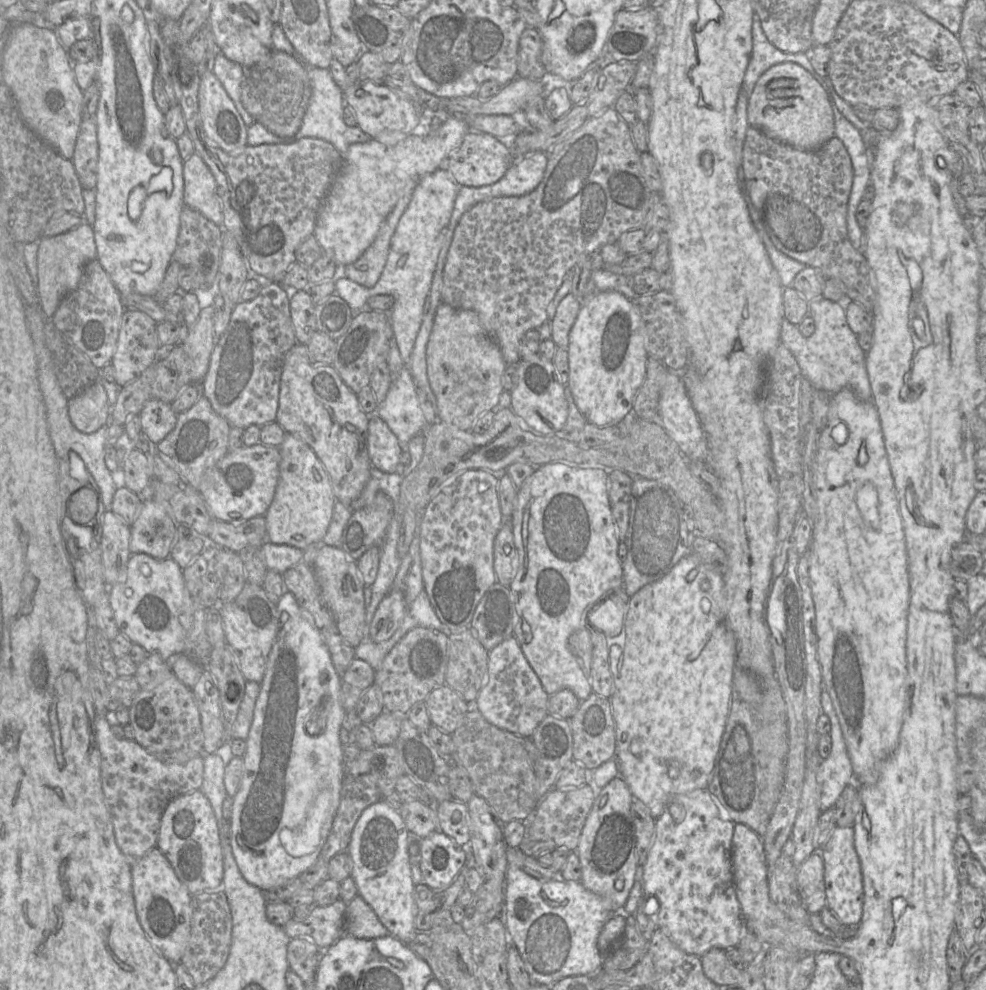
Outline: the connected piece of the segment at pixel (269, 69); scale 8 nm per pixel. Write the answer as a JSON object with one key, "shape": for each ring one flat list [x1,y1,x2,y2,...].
{"shape":[[272,50,269,55,250,67,244,67,241,102,255,122,262,124,276,136,294,136,301,127,311,97,311,82,304,66,292,55]]}

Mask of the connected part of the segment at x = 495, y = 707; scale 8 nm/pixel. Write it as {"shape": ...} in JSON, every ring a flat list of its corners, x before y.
{"shape":[[515,637,498,644,488,652,488,656,488,674,473,707,494,726,530,738,539,723,549,715,550,695,544,690]]}

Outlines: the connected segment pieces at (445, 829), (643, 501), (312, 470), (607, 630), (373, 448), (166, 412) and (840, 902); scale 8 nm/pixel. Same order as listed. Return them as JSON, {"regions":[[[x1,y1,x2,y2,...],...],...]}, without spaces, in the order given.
{"regions":[[[454,801,439,802,436,807,439,831,463,847,470,842,469,812,466,803]],[[640,476,632,477,630,494,630,519,625,538,627,555,623,561,623,587,631,598,642,587,661,579,666,575,686,554,690,552,691,532,688,531,684,520,683,503,674,491,667,485,656,480,645,479]],[[286,433,278,449,281,456,278,483,274,498,264,514,267,541,303,550,324,538,332,520,336,498,323,464,305,442]],[[603,596,589,612,589,622,597,631,602,631,607,637,619,635,624,626,628,604,619,597]],[[377,413,367,415,368,454,371,466,385,473,394,473,402,452,398,439]],[[149,399,139,417,142,432,157,444,175,428,178,414,172,409,171,403]],[[836,825,830,839,820,850,820,853,824,862,828,908,836,913,844,926,859,924,863,914,864,888,859,859,854,848,853,827,838,827]]]}

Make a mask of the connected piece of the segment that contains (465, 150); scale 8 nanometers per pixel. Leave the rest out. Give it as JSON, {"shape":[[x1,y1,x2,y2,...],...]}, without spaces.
{"shape":[[470,131,461,145,450,153,441,169,448,171,460,186,481,187,501,179,511,163,512,155,507,144,490,134]]}

